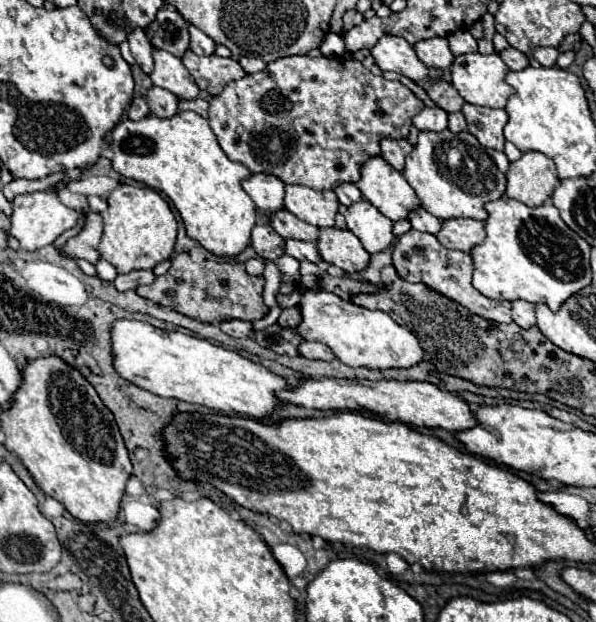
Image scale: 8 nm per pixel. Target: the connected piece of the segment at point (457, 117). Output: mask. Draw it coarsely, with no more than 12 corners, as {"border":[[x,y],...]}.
{"border":[[462,112],[448,116],[450,132],[464,132],[466,120]]}

